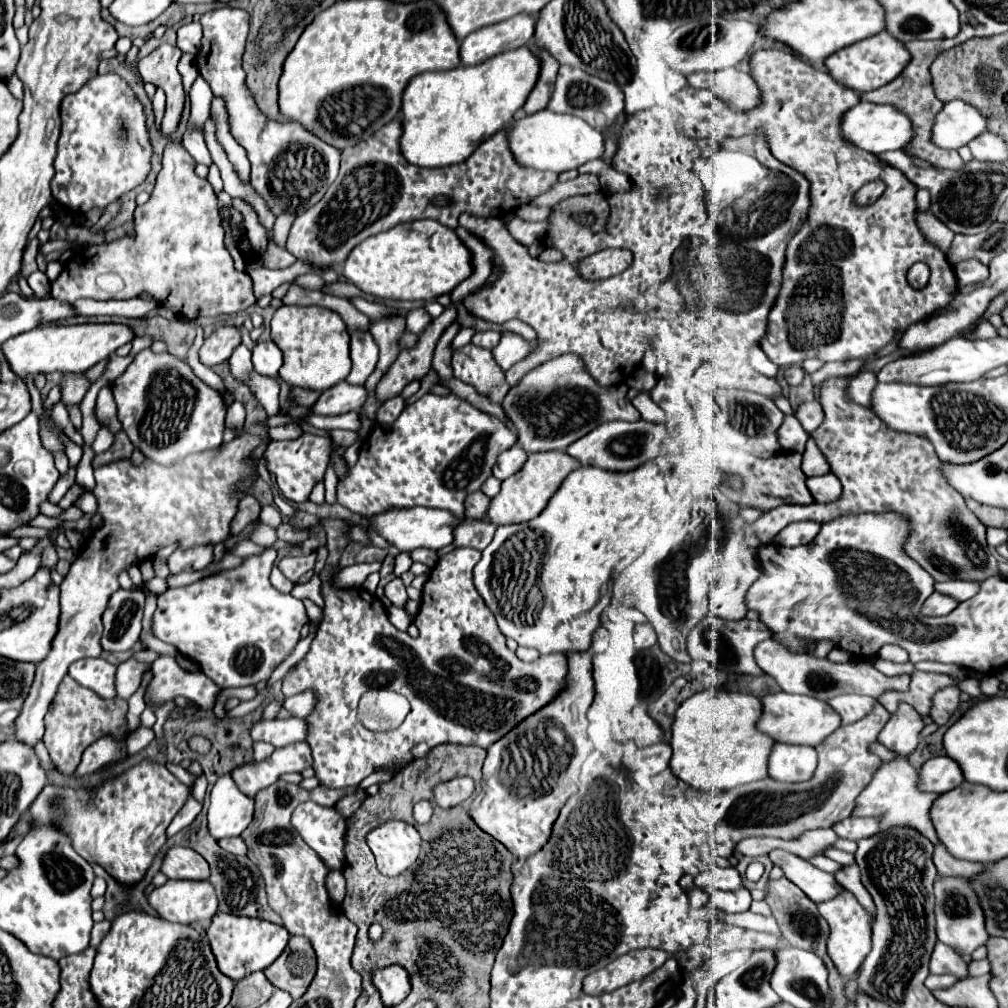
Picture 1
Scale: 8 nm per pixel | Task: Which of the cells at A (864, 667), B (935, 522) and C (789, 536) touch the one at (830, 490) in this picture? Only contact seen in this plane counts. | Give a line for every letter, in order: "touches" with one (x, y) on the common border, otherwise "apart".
A: apart
B: touches (841, 493)
C: apart

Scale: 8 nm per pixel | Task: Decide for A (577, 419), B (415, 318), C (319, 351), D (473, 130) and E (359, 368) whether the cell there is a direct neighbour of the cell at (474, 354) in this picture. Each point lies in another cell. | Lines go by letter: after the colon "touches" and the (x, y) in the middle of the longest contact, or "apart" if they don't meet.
A: touches (505, 396)
B: apart
C: apart
D: apart
E: apart

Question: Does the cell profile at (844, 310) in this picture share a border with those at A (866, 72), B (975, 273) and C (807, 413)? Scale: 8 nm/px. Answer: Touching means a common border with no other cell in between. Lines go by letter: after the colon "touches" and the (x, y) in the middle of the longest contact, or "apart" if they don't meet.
A: touches (842, 84)
B: touches (954, 275)
C: apart

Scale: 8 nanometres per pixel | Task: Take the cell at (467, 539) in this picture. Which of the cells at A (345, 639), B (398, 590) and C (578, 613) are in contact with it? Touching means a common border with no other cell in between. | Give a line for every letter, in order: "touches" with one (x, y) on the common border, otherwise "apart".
A: touches (470, 547)
B: apart
C: touches (491, 541)

